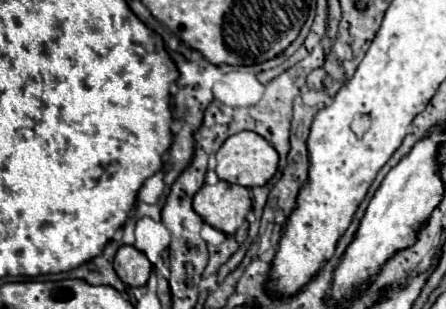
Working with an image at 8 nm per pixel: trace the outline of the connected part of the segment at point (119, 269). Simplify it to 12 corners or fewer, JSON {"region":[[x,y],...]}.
{"region":[[122,245],[114,269],[124,283],[142,287],[152,263],[136,247]]}

